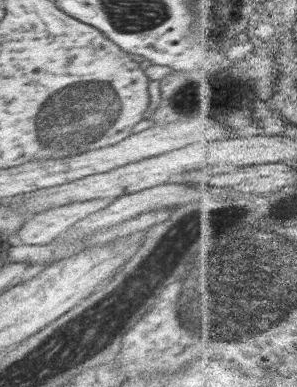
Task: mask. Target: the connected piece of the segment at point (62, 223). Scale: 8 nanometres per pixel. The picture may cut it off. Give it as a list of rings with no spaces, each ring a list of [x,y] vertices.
[[[88,200],[74,202],[57,208],[44,209],[31,219],[25,220],[23,227],[17,230],[17,237],[25,245],[43,245],[55,239],[57,235],[73,229],[79,221],[101,209],[102,201]]]

